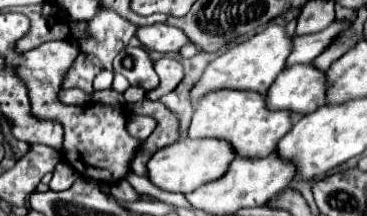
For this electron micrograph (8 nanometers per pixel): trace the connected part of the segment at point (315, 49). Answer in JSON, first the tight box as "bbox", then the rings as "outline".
{"bbox":[285,22,345,66],"outline":[[[333,22],[323,32],[307,34],[307,36],[295,36],[293,46],[291,46],[291,54],[289,54],[285,64],[287,66],[309,64],[315,56],[319,56],[327,48],[327,44],[331,44],[331,40],[343,30],[343,26],[345,26],[343,22]]]}

